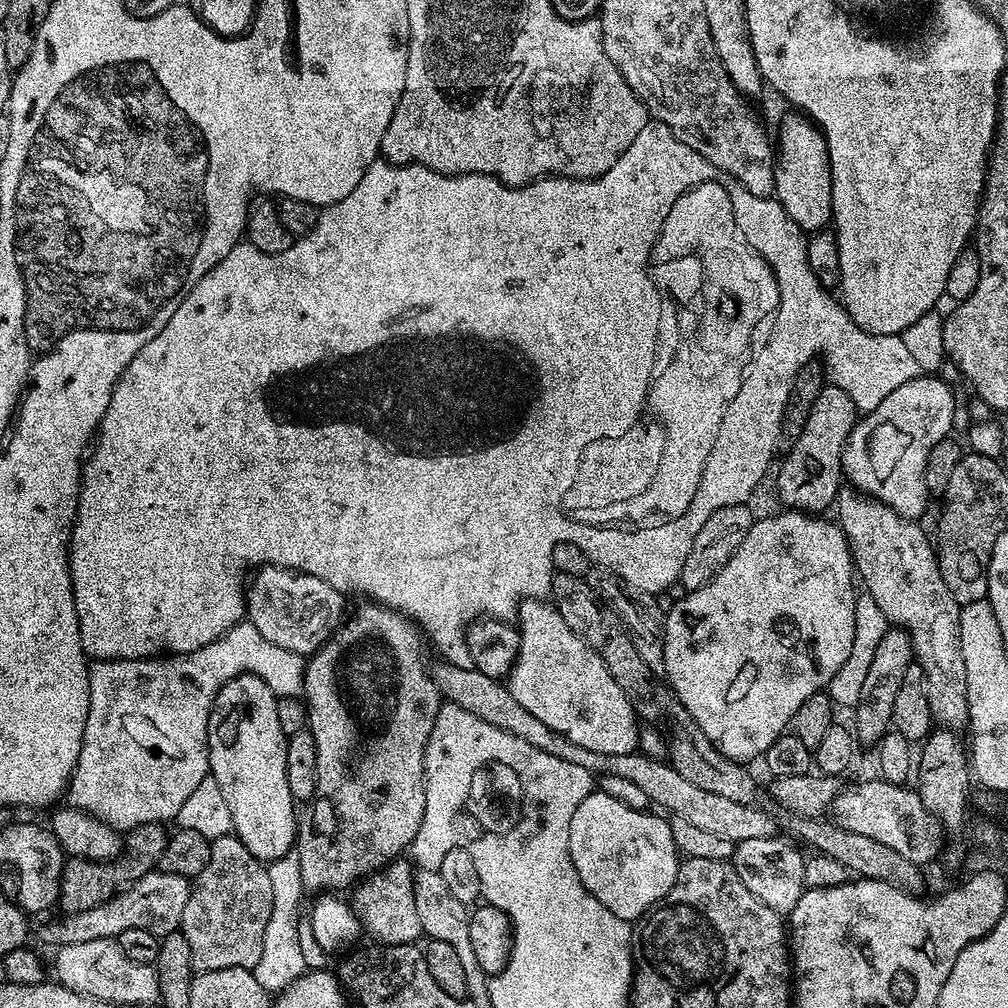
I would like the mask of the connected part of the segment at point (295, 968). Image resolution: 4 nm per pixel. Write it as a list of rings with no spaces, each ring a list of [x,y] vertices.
[[[293,850],[287,852],[282,858],[271,861],[267,865],[270,874],[270,890],[272,891],[272,909],[270,910],[270,922],[266,922],[266,934],[262,934],[262,958],[258,958],[255,966],[256,980],[269,994],[279,994],[291,984],[296,983],[299,976],[306,971],[304,965],[304,944],[300,941],[300,903],[306,897],[306,889],[302,882],[302,866],[300,865],[300,853]]]

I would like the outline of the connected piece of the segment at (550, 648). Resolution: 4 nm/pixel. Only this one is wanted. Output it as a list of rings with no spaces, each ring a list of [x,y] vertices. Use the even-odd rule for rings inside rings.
[[[525,598],[518,605],[518,620],[519,616],[520,649],[516,663],[506,677],[510,694],[514,694],[518,704],[524,710],[530,710],[538,722],[546,722],[552,732],[568,737],[570,742],[586,750],[611,756],[637,751],[642,731],[641,725],[636,725],[638,712],[628,693],[610,674],[608,663],[564,621],[551,603],[540,598]]]

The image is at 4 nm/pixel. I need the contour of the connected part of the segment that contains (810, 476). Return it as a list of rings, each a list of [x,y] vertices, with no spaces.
[[[829,383],[818,394],[818,402],[814,402],[814,410],[806,422],[806,430],[802,430],[800,437],[791,445],[792,449],[788,452],[788,457],[784,460],[784,465],[780,468],[780,477],[776,484],[780,487],[780,496],[785,500],[785,505],[791,506],[796,510],[803,510],[809,514],[823,513],[823,508],[828,508],[837,503],[842,491],[842,469],[844,467],[844,443],[847,442],[852,428],[858,419],[856,411],[856,401],[852,396],[842,390],[839,386]]]

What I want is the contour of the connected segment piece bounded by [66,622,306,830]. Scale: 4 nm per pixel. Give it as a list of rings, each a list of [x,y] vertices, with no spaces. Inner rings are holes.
[[[251,622],[234,625],[212,644],[193,652],[143,660],[96,660],[88,669],[90,706],[82,750],[66,789],[67,803],[80,812],[97,816],[117,830],[175,821],[190,793],[209,779],[208,719],[222,686],[226,686],[230,678],[252,672],[262,678],[277,697],[300,696],[304,691],[305,667],[305,657],[297,652],[284,652],[282,646],[266,642]]]

